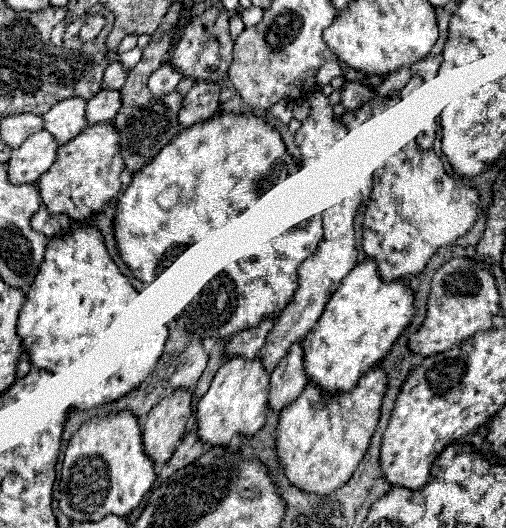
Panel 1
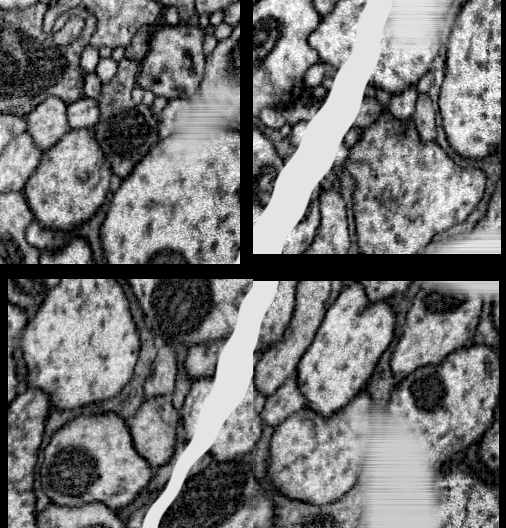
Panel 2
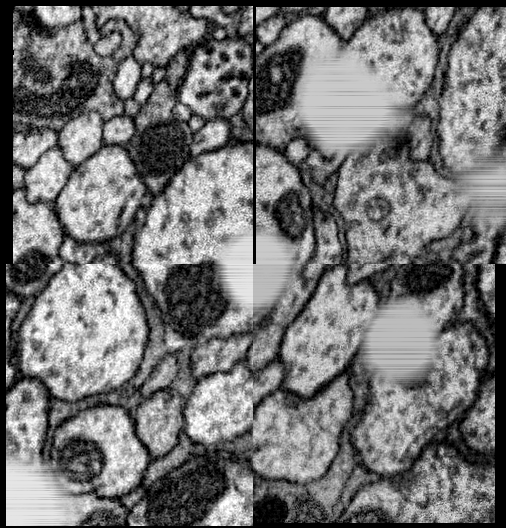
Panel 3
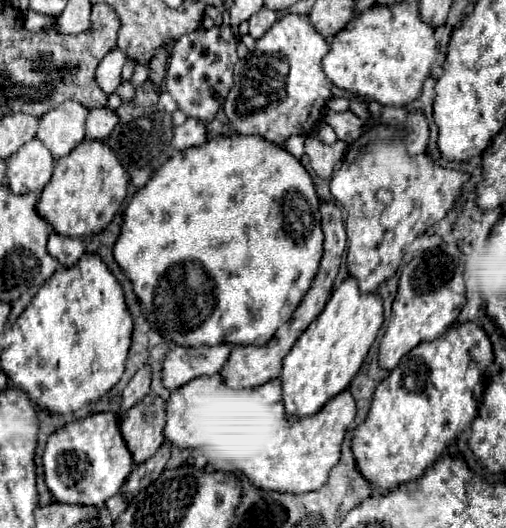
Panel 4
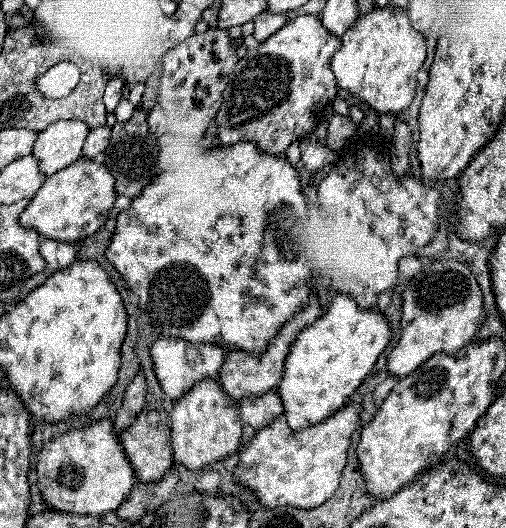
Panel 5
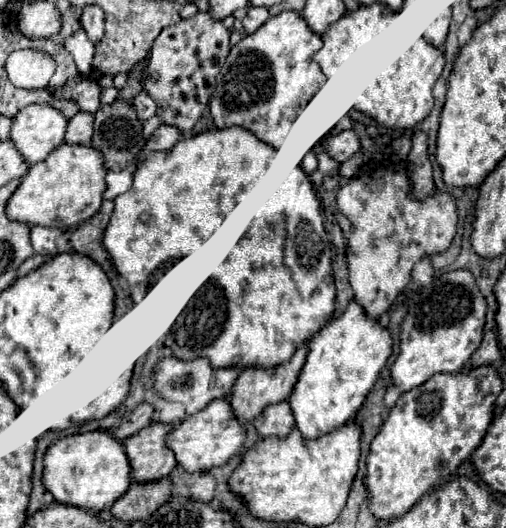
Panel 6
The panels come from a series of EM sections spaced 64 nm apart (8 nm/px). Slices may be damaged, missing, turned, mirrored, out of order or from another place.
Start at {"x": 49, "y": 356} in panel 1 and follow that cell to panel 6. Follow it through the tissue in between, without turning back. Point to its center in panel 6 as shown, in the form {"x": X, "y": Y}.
{"x": 46, "y": 338}

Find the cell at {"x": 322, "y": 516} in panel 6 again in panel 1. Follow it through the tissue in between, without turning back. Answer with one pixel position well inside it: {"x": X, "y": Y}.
{"x": 322, "y": 441}

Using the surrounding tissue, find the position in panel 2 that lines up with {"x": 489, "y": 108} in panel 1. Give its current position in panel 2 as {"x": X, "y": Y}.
{"x": 487, "y": 97}

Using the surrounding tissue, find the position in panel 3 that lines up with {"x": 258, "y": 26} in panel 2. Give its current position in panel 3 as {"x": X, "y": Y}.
{"x": 285, "y": 51}

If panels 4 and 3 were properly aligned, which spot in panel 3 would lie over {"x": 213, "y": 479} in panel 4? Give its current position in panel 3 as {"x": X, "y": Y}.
{"x": 230, "y": 482}

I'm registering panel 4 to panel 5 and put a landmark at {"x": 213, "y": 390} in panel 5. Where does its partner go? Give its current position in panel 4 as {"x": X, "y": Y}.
{"x": 207, "y": 388}

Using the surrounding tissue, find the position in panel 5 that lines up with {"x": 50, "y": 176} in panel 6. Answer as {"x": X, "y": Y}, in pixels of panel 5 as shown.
{"x": 58, "y": 194}

